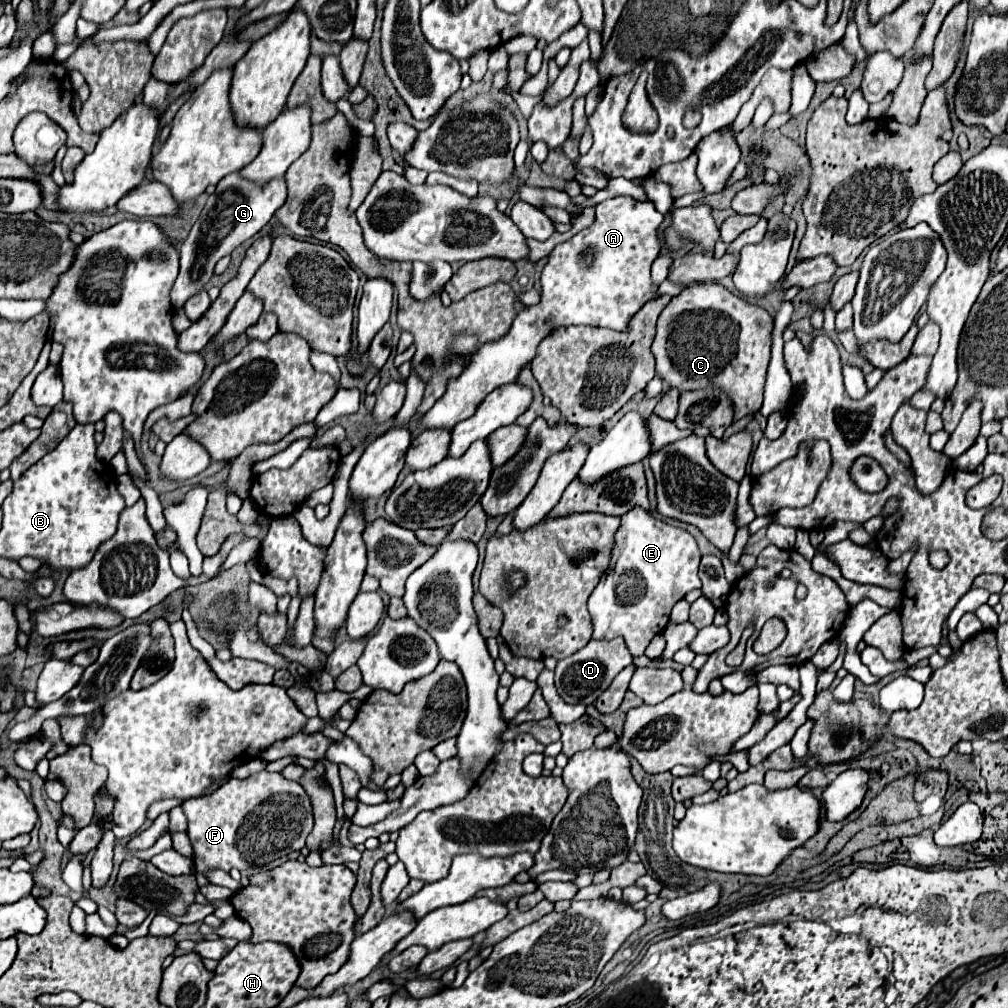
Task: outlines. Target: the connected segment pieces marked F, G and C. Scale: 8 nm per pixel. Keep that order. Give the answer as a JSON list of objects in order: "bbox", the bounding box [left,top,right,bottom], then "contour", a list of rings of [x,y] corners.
[{"bbox":[182,771,314,873],"contour":[[[268,771],[254,773],[246,779],[230,779],[212,795],[186,799],[182,809],[188,817],[188,835],[194,845],[198,873],[204,873],[204,869],[230,871],[232,867],[236,867],[244,871],[252,867],[264,867],[266,863],[278,857],[286,857],[292,851],[300,851],[314,825],[312,805],[306,791],[296,781],[288,781],[280,773],[268,773]]]},{"bbox":[170,173,286,309],"contour":[[[232,173],[224,177],[216,185],[216,191],[208,197],[200,213],[200,219],[194,223],[188,239],[180,247],[180,273],[170,291],[172,305],[178,309],[184,305],[188,297],[194,295],[194,291],[198,293],[200,289],[204,289],[212,277],[212,269],[216,261],[224,255],[230,255],[240,243],[244,243],[244,239],[254,237],[284,203],[286,203],[284,177],[270,179],[264,185],[244,179],[240,177],[240,173]]]},{"bbox":[652,283,774,421],"contour":[[[694,283],[686,287],[680,295],[676,295],[658,319],[656,339],[652,343],[652,353],[656,357],[656,373],[670,387],[676,387],[678,391],[692,391],[700,387],[722,387],[734,401],[736,421],[746,415],[754,415],[762,405],[766,369],[772,347],[772,329],[774,329],[774,319],[766,309],[732,295],[722,285]]]}]

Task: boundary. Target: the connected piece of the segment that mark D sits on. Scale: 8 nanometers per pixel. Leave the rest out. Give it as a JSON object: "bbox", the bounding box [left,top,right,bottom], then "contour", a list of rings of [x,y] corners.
{"bbox":[554,639,632,705],"contour":[[[590,639],[586,647],[582,647],[580,651],[576,651],[570,657],[558,661],[554,685],[558,689],[558,695],[566,703],[570,703],[570,705],[578,705],[578,703],[592,705],[600,697],[600,693],[604,693],[604,689],[608,689],[612,679],[630,663],[632,663],[632,655],[628,653],[622,639],[612,639],[612,641]]]}

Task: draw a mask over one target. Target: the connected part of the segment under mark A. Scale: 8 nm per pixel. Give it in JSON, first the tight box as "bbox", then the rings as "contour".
{"bbox":[418,197,664,429],"contour":[[[614,197],[614,199],[608,199],[600,205],[596,205],[594,223],[590,227],[582,229],[572,239],[564,241],[562,245],[556,245],[552,249],[552,253],[548,255],[548,263],[544,265],[544,269],[540,273],[540,285],[542,285],[540,303],[530,305],[524,311],[520,311],[512,323],[512,327],[508,329],[508,333],[502,339],[482,345],[480,351],[472,357],[470,365],[462,371],[462,375],[448,383],[444,397],[440,397],[436,401],[436,405],[424,417],[418,419],[418,423],[424,429],[434,429],[434,427],[452,429],[462,419],[468,419],[470,415],[474,415],[474,411],[478,409],[478,403],[482,403],[482,399],[486,399],[486,395],[490,391],[494,391],[502,385],[514,383],[518,379],[520,369],[524,369],[526,365],[530,365],[534,361],[538,343],[542,339],[546,339],[548,335],[552,335],[560,327],[594,325],[594,327],[608,327],[614,331],[626,331],[632,315],[636,315],[640,311],[640,307],[644,303],[648,303],[650,299],[660,297],[658,287],[650,279],[650,265],[660,255],[660,249],[662,249],[662,243],[658,237],[658,227],[662,223],[662,219],[664,219],[664,215],[658,213],[652,203],[642,203],[632,197]]]}

